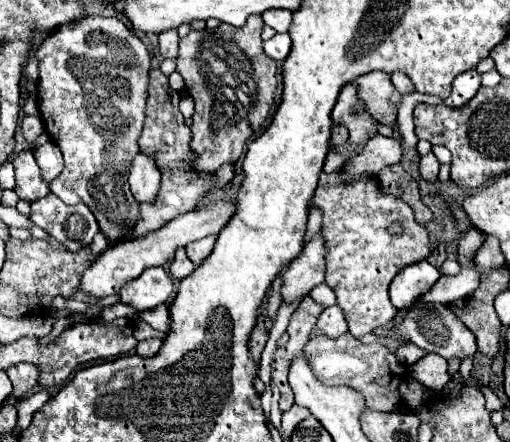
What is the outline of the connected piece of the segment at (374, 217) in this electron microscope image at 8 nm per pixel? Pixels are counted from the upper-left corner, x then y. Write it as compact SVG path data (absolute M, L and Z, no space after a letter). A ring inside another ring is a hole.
M343 170L333 172L333 174L321 174L319 186L315 190L315 196L311 200L311 208L319 208L323 214L323 226L321 226L321 236L325 240L325 284L335 292L337 296L337 306L343 310L345 320L349 324L349 332L359 338L363 334L373 332L377 326L387 324L393 318L393 304L389 302L389 284L395 278L395 274L415 262L421 262L429 258L431 248L429 248L429 236L423 224L415 222L413 210L399 198L387 196L381 188L375 176L357 176L351 178ZM393 222L401 222L405 232L401 236L391 236L387 232L387 226Z

